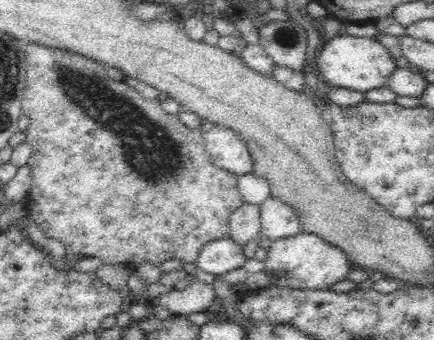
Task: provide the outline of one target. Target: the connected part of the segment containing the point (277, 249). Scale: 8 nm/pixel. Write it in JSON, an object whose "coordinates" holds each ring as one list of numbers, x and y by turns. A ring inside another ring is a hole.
{"coordinates":[[299,232,291,237,272,240,267,250,264,273,276,286,299,290,326,290,329,285,344,281,353,265,337,247,324,243,321,236]]}

